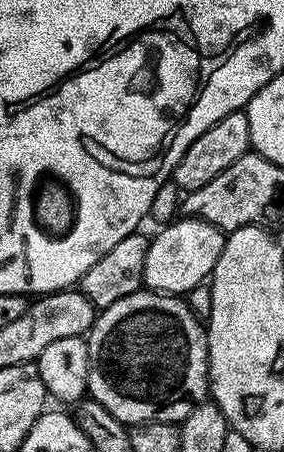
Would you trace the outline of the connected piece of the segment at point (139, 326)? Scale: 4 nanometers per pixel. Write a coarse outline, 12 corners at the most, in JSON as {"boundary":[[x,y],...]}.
{"boundary":[[145,287],[86,337],[88,393],[127,427],[208,397],[206,329]]}

